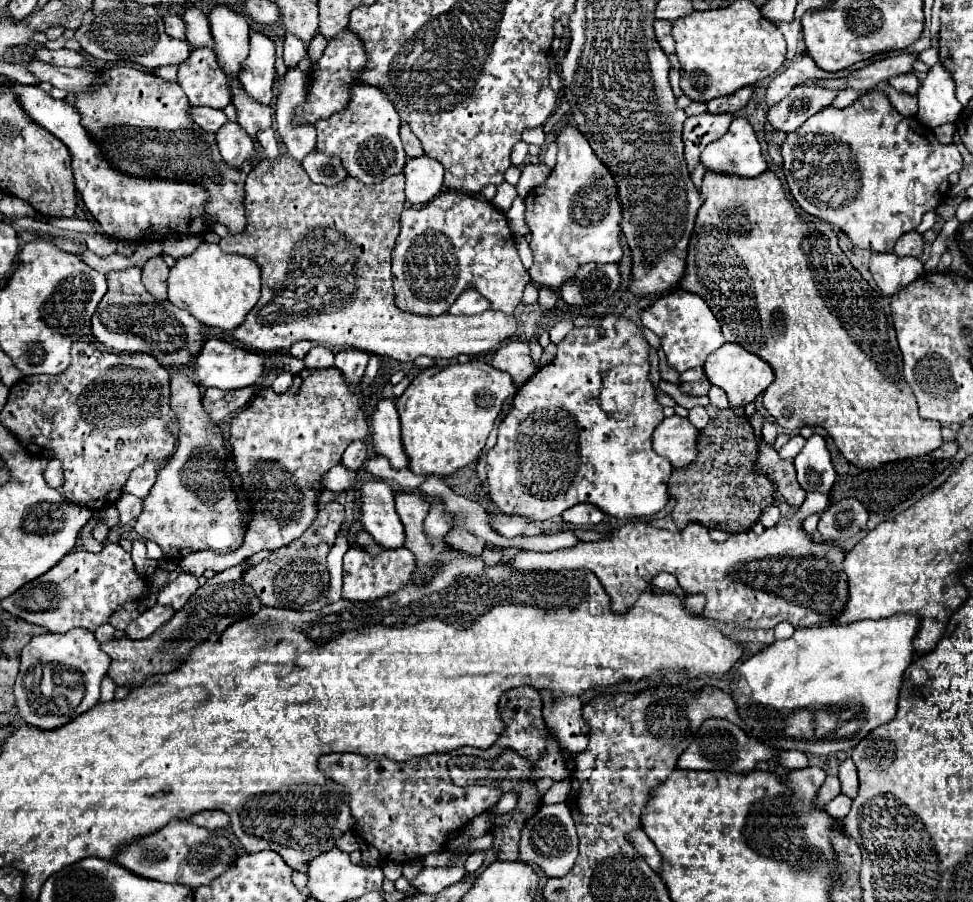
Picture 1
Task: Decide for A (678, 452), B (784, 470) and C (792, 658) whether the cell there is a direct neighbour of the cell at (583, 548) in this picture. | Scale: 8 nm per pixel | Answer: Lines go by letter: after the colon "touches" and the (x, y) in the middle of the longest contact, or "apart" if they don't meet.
A: apart
B: touches (803, 502)
C: touches (813, 625)

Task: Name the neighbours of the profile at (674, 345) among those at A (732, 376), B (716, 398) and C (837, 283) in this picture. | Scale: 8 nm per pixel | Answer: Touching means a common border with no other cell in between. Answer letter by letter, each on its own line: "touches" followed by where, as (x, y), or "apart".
A: touches (711, 352)
B: apart
C: touches (709, 309)

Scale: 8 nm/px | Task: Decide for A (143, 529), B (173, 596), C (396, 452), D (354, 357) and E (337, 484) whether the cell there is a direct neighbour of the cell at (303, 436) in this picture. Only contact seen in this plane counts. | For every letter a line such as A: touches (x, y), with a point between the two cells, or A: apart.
A: touches (218, 553)
B: touches (190, 573)
C: touches (369, 425)
D: touches (344, 381)
E: touches (325, 474)

